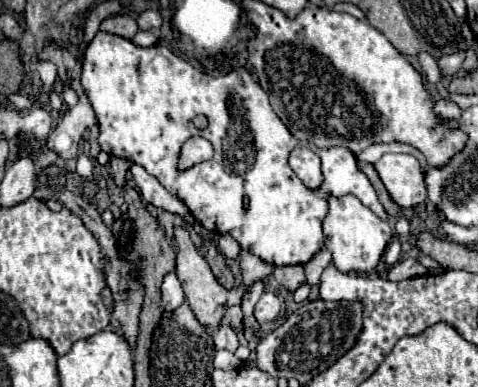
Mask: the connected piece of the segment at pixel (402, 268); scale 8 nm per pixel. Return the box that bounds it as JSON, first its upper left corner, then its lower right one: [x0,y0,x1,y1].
[388,259,428,281]

